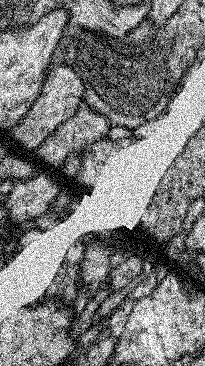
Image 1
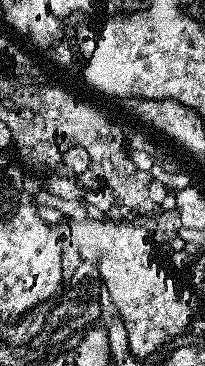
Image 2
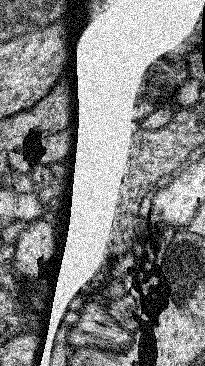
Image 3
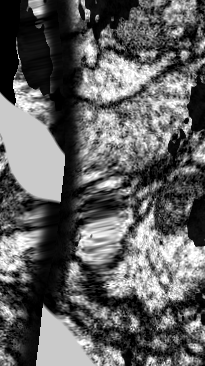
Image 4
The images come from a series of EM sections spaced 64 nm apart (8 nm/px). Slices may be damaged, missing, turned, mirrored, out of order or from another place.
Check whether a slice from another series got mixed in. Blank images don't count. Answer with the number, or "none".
none

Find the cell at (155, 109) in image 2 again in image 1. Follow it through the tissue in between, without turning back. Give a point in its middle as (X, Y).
(57, 100)

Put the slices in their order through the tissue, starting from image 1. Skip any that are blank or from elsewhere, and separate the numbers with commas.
1, 3, 4, 2

